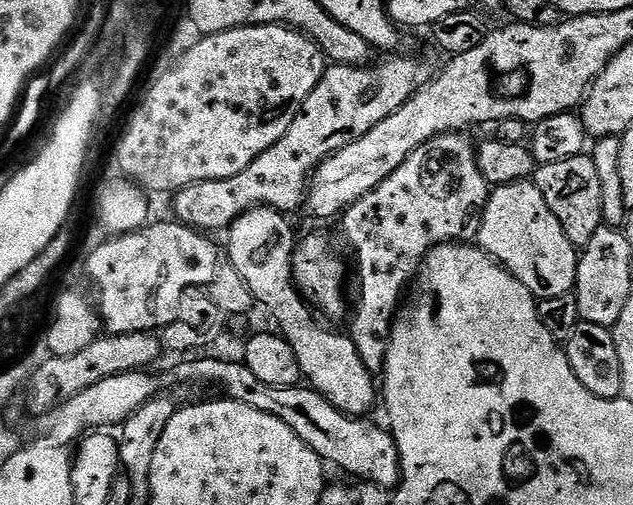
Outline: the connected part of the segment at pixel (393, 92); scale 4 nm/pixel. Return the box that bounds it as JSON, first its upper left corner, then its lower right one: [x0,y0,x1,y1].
[172,55,431,235]

